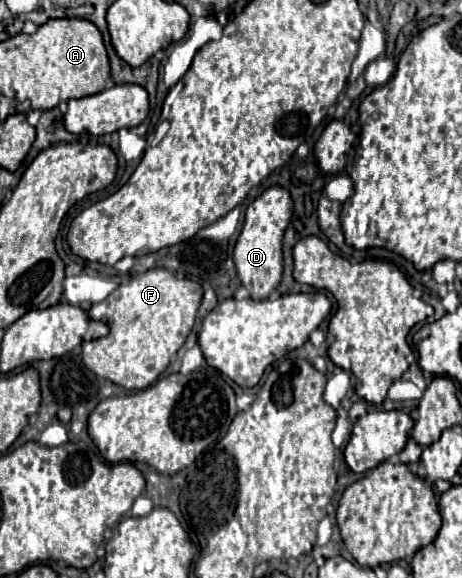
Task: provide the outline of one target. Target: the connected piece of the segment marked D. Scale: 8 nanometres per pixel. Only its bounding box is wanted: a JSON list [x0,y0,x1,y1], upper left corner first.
[234,185,294,301]

